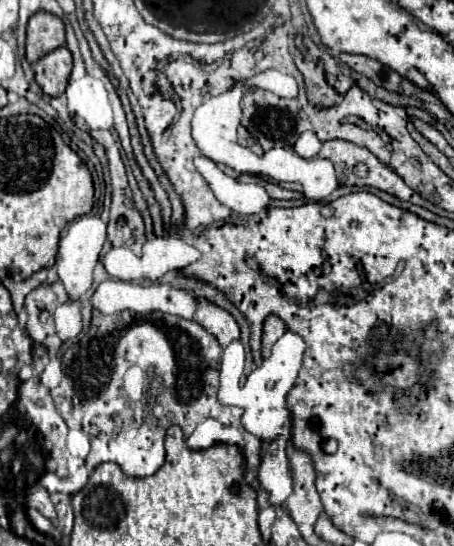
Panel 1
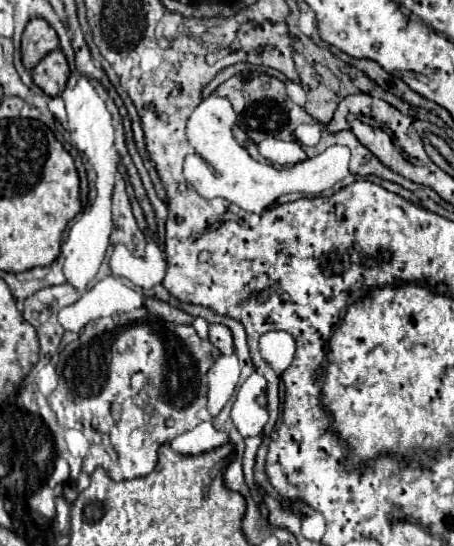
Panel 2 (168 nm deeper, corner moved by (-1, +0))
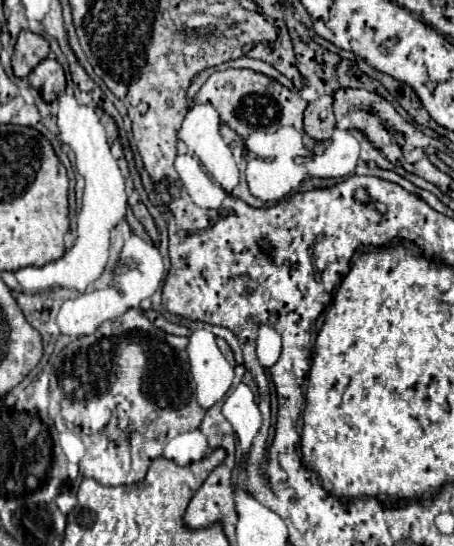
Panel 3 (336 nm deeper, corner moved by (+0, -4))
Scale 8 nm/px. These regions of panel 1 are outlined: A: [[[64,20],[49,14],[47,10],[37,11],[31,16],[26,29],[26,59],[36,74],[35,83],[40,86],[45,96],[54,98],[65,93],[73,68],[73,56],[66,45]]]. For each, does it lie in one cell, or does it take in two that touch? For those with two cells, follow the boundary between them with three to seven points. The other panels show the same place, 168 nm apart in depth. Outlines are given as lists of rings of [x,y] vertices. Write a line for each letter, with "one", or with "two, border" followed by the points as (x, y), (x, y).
A: two, border (63, 46), (50, 50), (31, 64)

